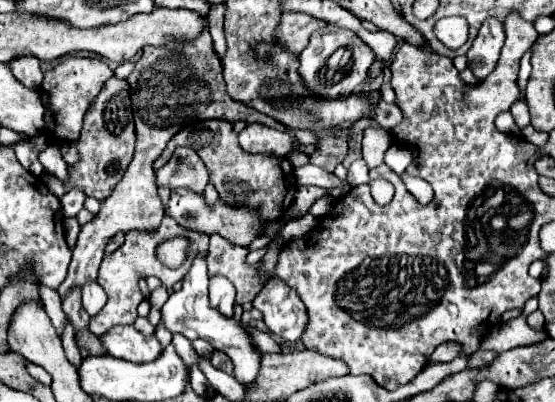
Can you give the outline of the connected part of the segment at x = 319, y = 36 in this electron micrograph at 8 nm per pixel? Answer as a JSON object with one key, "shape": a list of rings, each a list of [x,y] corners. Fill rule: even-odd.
{"shape":[[[326,26],[322,30],[312,32],[310,44],[302,50],[300,74],[302,74],[302,80],[306,80],[306,86],[310,86],[310,90],[318,92],[322,98],[342,98],[342,96],[348,96],[368,76],[368,70],[374,64],[374,60],[376,60],[376,54],[352,30],[338,30],[334,26]],[[336,50],[344,50],[344,58],[340,60],[338,66],[328,66],[326,60]]]}

